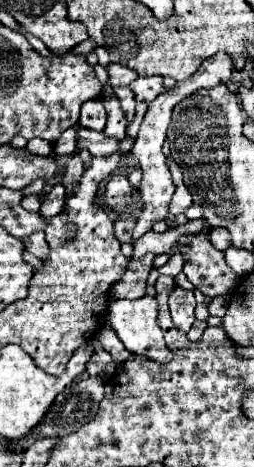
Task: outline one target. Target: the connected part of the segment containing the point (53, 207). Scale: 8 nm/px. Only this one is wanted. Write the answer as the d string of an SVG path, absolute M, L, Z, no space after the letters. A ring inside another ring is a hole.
M54 184L52 190L48 190L48 194L44 196L40 214L42 214L42 216L48 216L48 218L60 214L62 208L64 208L64 196L66 196L64 186L62 186L62 184Z

